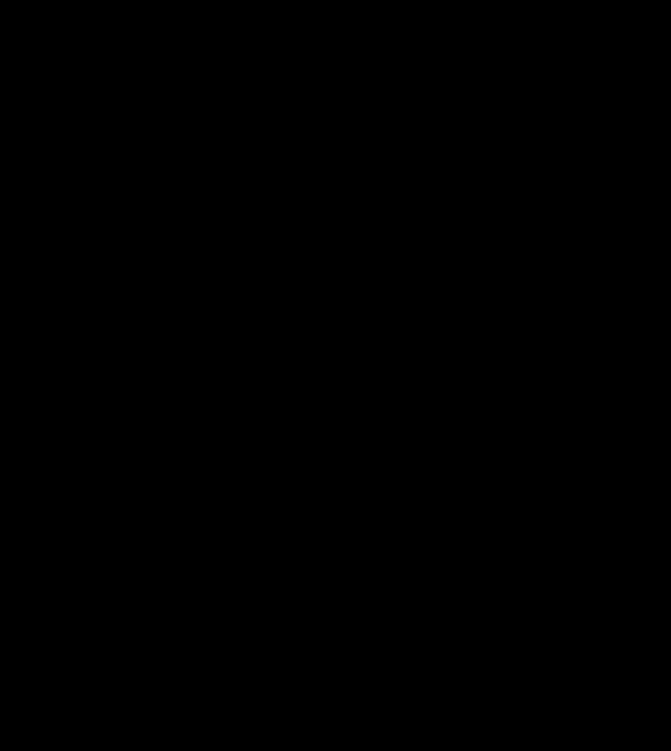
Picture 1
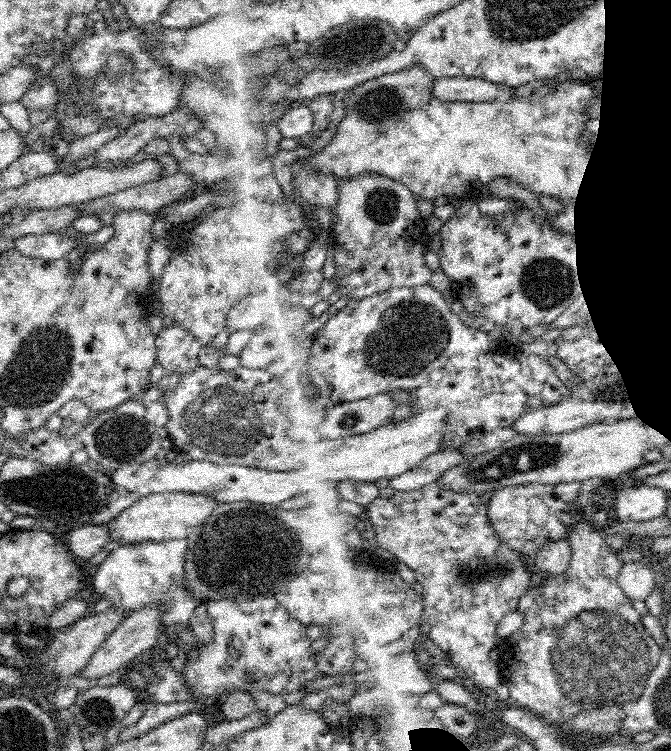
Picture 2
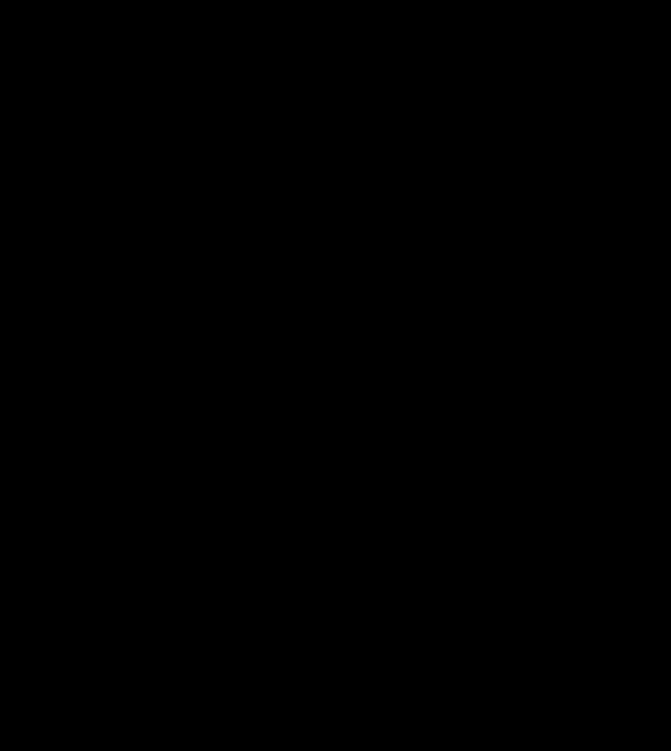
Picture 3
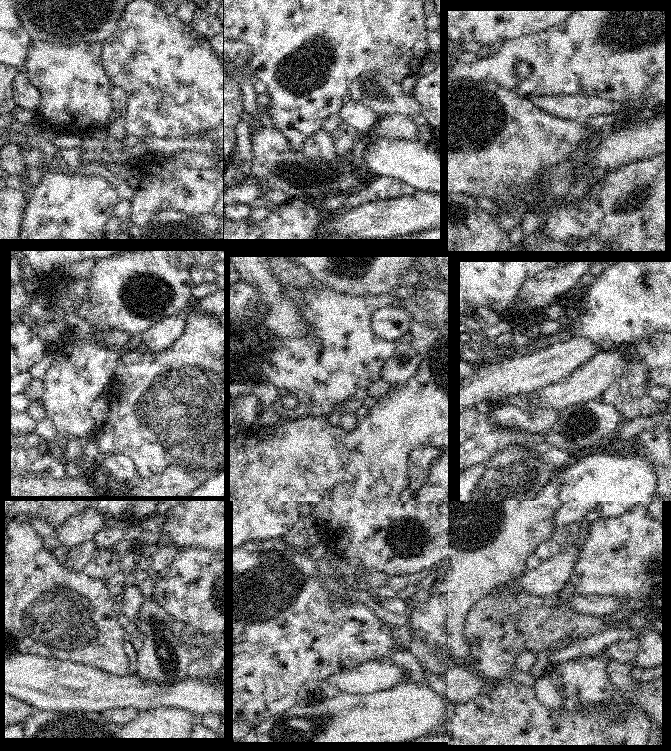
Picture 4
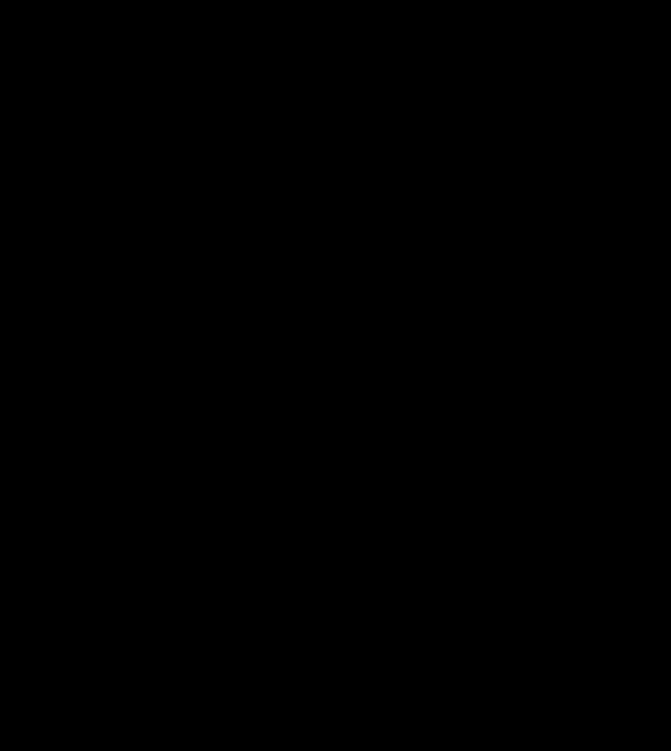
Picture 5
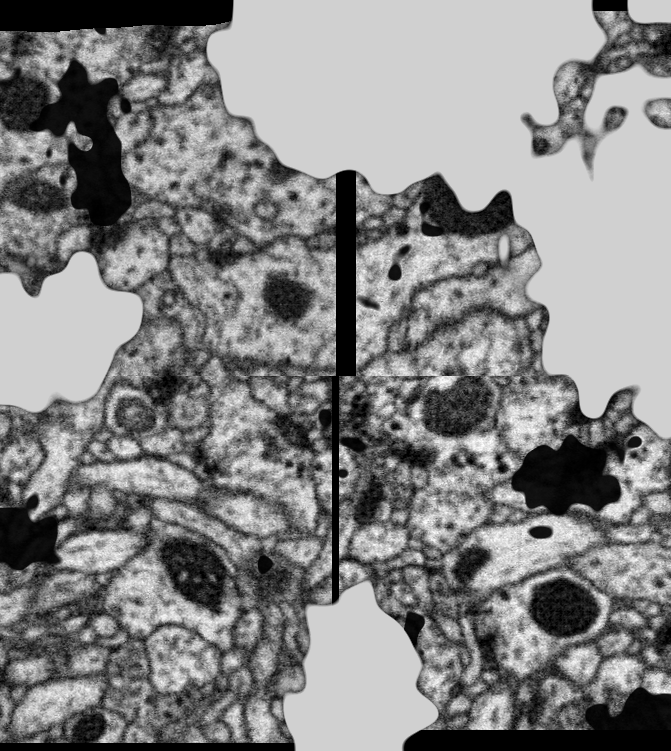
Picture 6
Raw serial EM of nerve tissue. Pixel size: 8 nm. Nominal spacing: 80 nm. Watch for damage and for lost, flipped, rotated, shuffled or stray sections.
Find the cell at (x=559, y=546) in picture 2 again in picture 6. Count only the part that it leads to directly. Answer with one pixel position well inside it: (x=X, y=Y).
(x=580, y=664)

